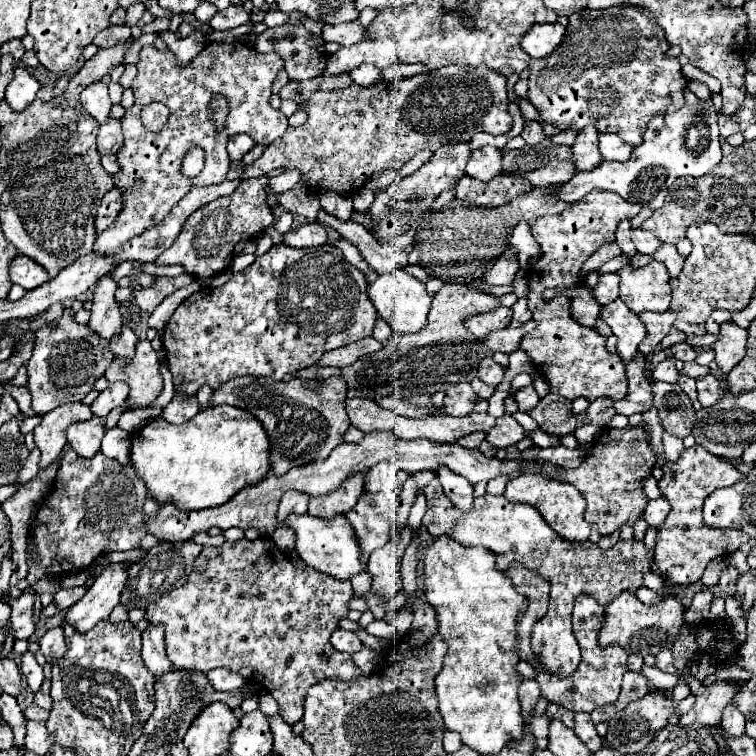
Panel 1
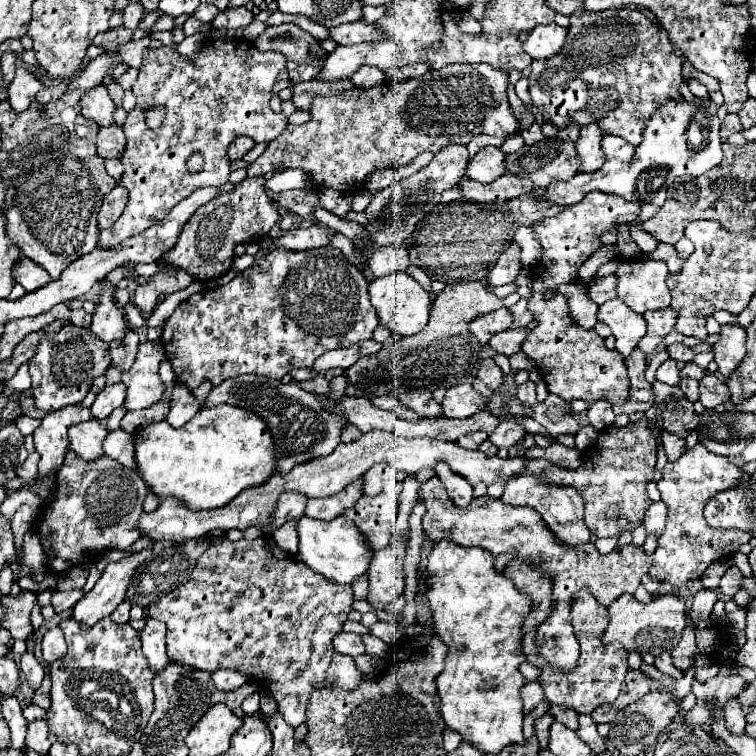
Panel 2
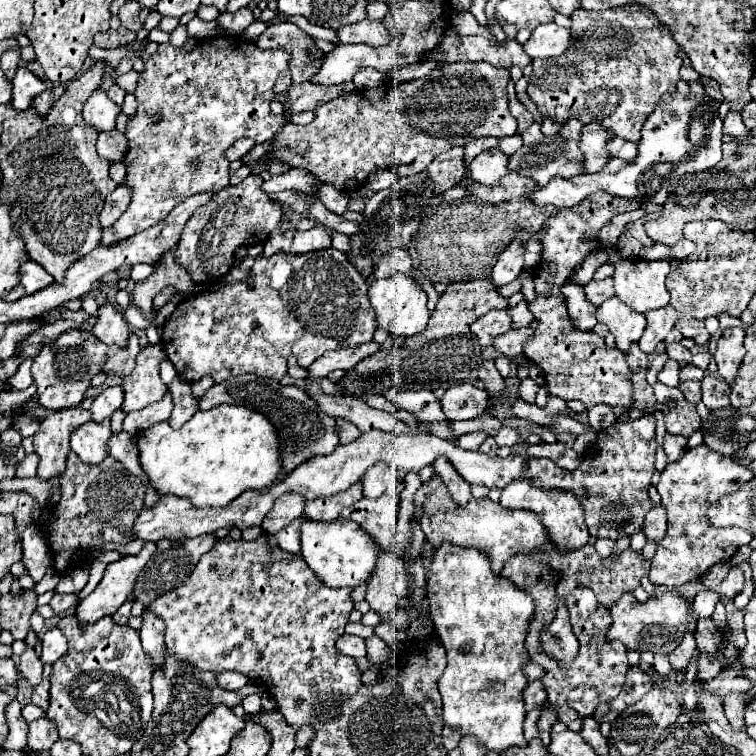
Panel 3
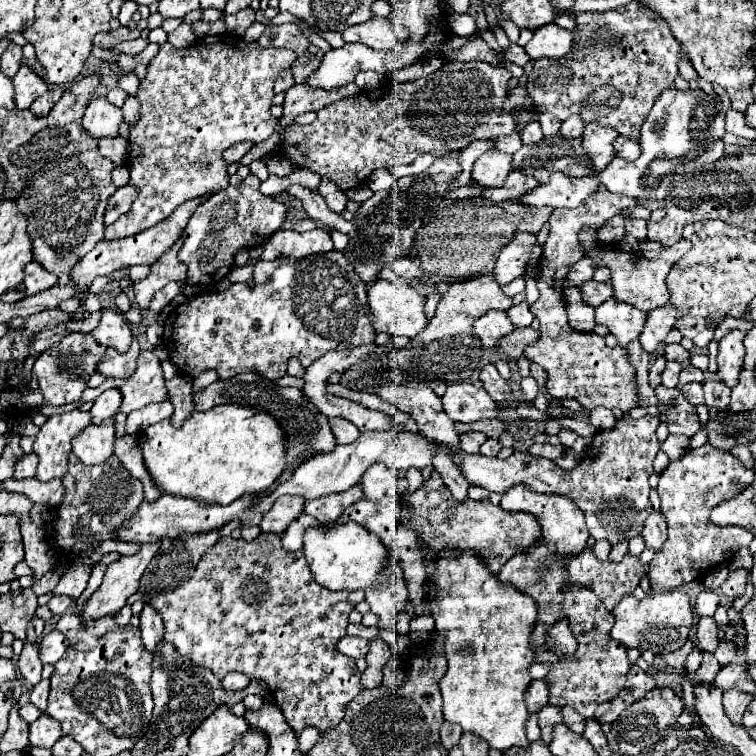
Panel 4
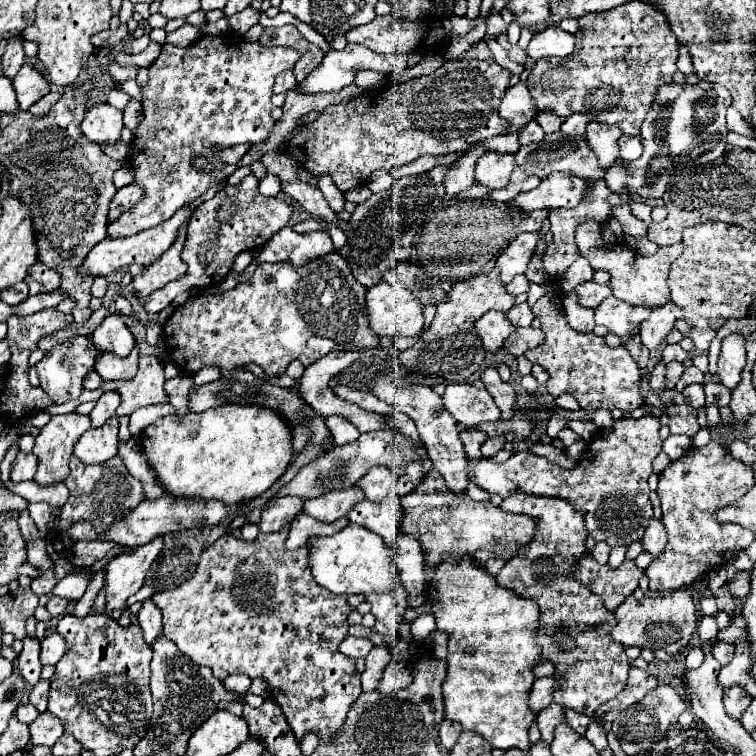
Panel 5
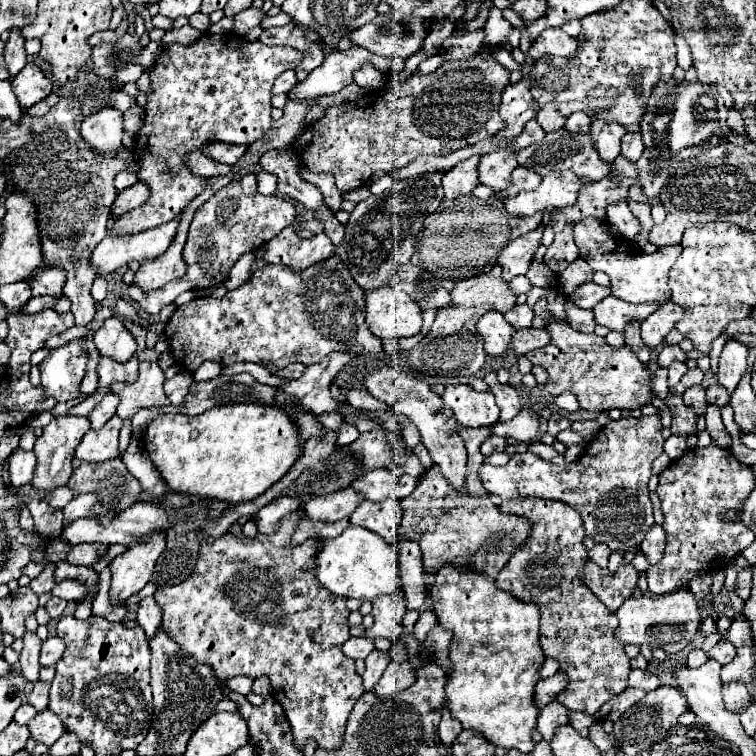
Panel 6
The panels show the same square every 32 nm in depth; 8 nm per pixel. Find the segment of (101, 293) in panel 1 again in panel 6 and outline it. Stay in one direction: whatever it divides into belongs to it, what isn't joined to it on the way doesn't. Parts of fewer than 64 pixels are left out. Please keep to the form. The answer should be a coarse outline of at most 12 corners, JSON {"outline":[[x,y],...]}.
{"outline":[[118,318],[94,332],[100,356],[120,364],[136,352],[134,336]]}

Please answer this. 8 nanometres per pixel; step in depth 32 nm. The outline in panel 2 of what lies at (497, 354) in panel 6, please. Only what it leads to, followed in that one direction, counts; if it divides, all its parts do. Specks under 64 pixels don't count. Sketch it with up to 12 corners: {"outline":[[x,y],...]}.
{"outline":[[508,308],[492,310],[468,324],[484,346],[490,336],[508,330],[512,316]]}

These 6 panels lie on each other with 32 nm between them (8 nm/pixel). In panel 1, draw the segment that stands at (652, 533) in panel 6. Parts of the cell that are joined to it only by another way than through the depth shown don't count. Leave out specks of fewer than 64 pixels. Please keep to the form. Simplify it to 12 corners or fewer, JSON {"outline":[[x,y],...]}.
{"outline":[[662,496],[650,500],[644,520],[650,530],[660,530],[670,512]]}

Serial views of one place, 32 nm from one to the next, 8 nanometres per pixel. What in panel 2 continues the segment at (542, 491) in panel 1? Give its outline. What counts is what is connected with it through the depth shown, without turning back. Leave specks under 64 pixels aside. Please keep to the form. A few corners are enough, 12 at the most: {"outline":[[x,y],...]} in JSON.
{"outline":[[536,476],[508,480],[508,506],[534,508],[556,540],[590,540],[584,500],[574,488]]}

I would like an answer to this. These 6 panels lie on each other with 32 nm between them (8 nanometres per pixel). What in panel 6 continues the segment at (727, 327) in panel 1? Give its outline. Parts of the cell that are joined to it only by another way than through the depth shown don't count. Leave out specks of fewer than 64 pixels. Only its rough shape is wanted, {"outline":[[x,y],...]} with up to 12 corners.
{"outline":[[726,342],[718,362],[718,384],[730,394],[748,368],[748,348]]}

